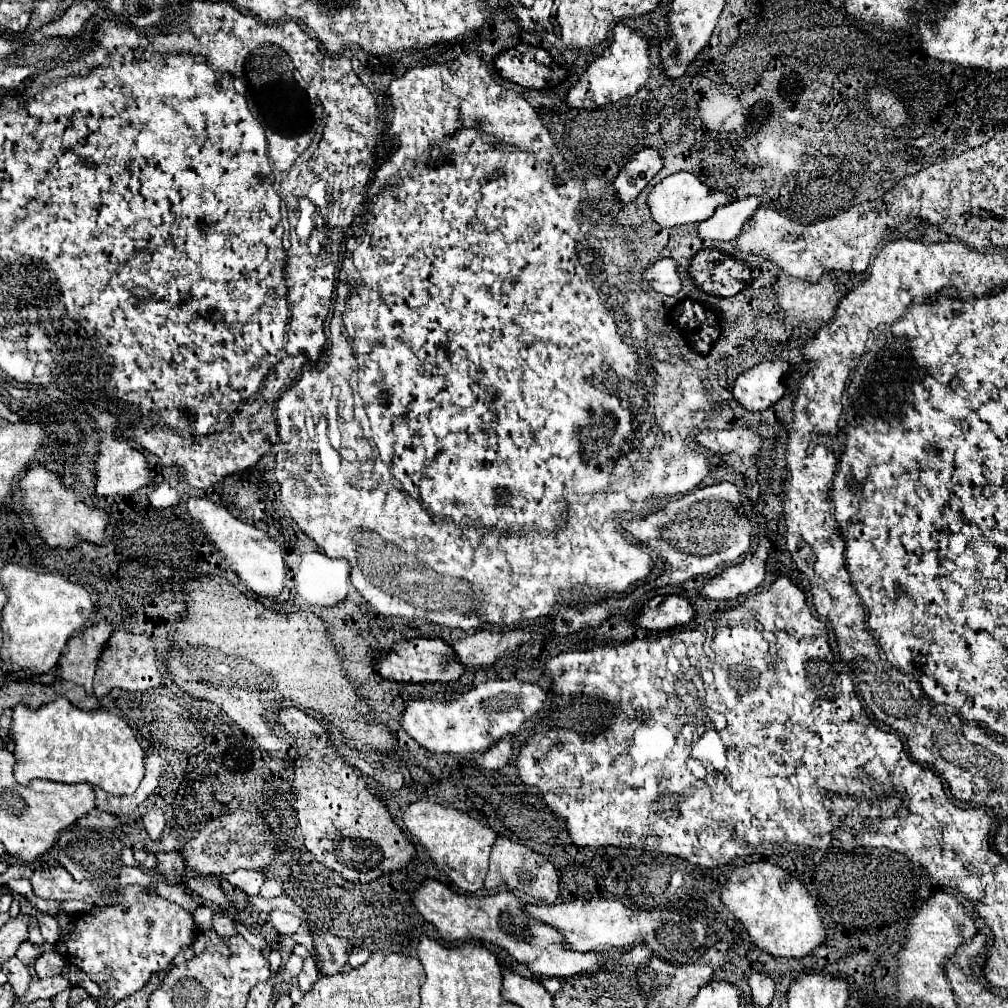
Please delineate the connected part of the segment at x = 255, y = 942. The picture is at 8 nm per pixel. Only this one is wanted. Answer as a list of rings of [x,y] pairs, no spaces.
[[[236,923],[237,929],[239,933],[245,938],[245,940],[254,948],[259,950],[263,950],[265,947],[266,942],[261,938],[258,938],[254,934],[252,934],[244,925],[240,923]]]

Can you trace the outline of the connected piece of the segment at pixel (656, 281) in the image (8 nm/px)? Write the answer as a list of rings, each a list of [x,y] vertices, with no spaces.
[[[671,258],[657,260],[649,268],[645,268],[643,278],[645,278],[645,282],[649,282],[649,286],[655,292],[665,294],[665,296],[673,296],[675,292],[681,290],[681,280],[675,270],[675,262]]]

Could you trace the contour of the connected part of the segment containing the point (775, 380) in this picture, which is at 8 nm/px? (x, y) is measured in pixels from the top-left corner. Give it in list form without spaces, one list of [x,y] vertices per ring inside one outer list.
[[[787,362],[757,364],[735,380],[733,398],[751,412],[767,410],[785,394],[787,372]]]

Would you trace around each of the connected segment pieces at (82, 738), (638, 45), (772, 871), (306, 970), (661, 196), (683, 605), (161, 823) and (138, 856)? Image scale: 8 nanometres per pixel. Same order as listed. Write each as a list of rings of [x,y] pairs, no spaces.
[[[57,698],[37,710],[17,706],[13,710],[11,740],[17,758],[15,780],[23,786],[33,778],[65,784],[87,782],[113,796],[127,796],[143,780],[145,752],[129,724],[105,710],[79,710],[67,698]]]
[[[617,24],[613,28],[613,41],[589,68],[587,72],[569,88],[565,104],[569,108],[585,108],[593,110],[595,106],[601,108],[605,104],[617,102],[623,96],[637,94],[637,90],[645,84],[649,76],[649,54],[647,54],[647,42],[637,30],[631,30],[625,24]]]
[[[769,862],[737,866],[721,888],[721,902],[745,926],[751,942],[775,958],[801,958],[825,942],[825,924],[815,898],[781,866]]]
[[[309,956],[309,958],[305,960],[305,964],[303,964],[301,974],[299,974],[299,990],[301,990],[303,994],[307,994],[309,988],[315,984],[317,976],[319,976],[319,972],[317,972],[317,968],[315,968],[313,956]]]
[[[677,172],[661,180],[659,184],[653,186],[647,198],[647,206],[651,212],[651,218],[663,226],[663,228],[673,228],[681,224],[699,224],[705,218],[709,218],[719,206],[733,202],[733,198],[721,190],[711,190],[699,178],[691,172]]]
[[[653,596],[639,612],[635,626],[645,630],[667,630],[693,620],[693,606],[681,596]]]
[[[151,808],[147,810],[147,814],[143,816],[143,824],[147,834],[151,836],[151,840],[157,840],[165,828],[165,818],[163,818],[163,810],[159,808]]]
[[[137,850],[137,852],[135,852],[135,862],[137,862],[137,866],[143,868],[143,870],[153,870],[155,864],[157,864],[155,854],[143,852],[143,850]]]

